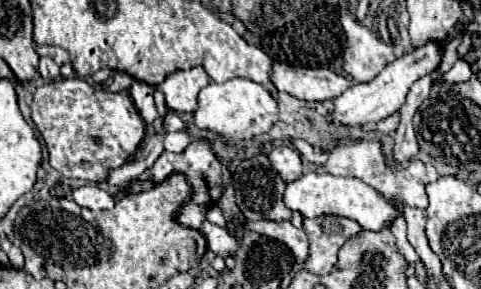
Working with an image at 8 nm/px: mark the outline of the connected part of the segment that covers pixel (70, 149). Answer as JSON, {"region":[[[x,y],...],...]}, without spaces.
{"region":[[[63,78],[59,82],[49,82],[39,86],[35,92],[31,110],[33,110],[31,114],[33,122],[47,144],[51,166],[67,178],[87,180],[91,184],[107,182],[109,170],[123,166],[135,154],[145,134],[145,122],[137,112],[129,92],[117,92],[117,94],[101,92],[101,90],[95,90],[93,84],[89,84],[83,78]]]}

